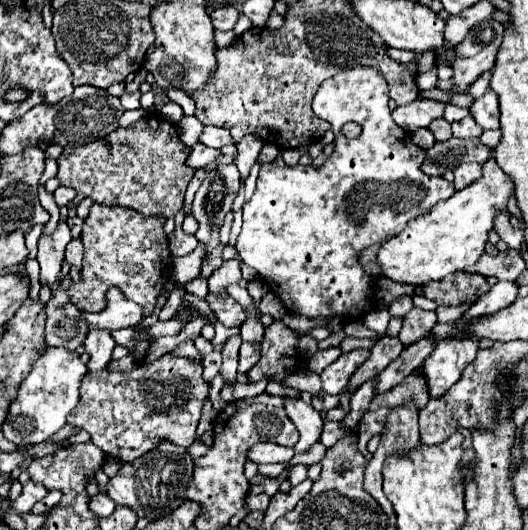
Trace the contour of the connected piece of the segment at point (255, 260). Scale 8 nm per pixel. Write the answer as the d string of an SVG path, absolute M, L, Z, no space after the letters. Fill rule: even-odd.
M371 67L343 69L335 77L325 79L313 99L315 115L329 121L335 133L337 147L331 157L327 157L321 167L261 165L257 189L251 201L243 205L243 229L235 247L241 261L261 275L261 279L277 293L291 313L305 315L309 319L365 317L371 309L375 309L375 285L373 277L359 261L361 251L375 243L385 243L403 231L411 219L425 215L437 201L455 193L455 185L447 179L429 177L421 171L423 157L427 153L423 147L411 143L406 132L394 122L388 107L389 99L388 85L379 71ZM361 116L363 133L357 139L347 139L341 133L341 127L349 121L361 123Z

